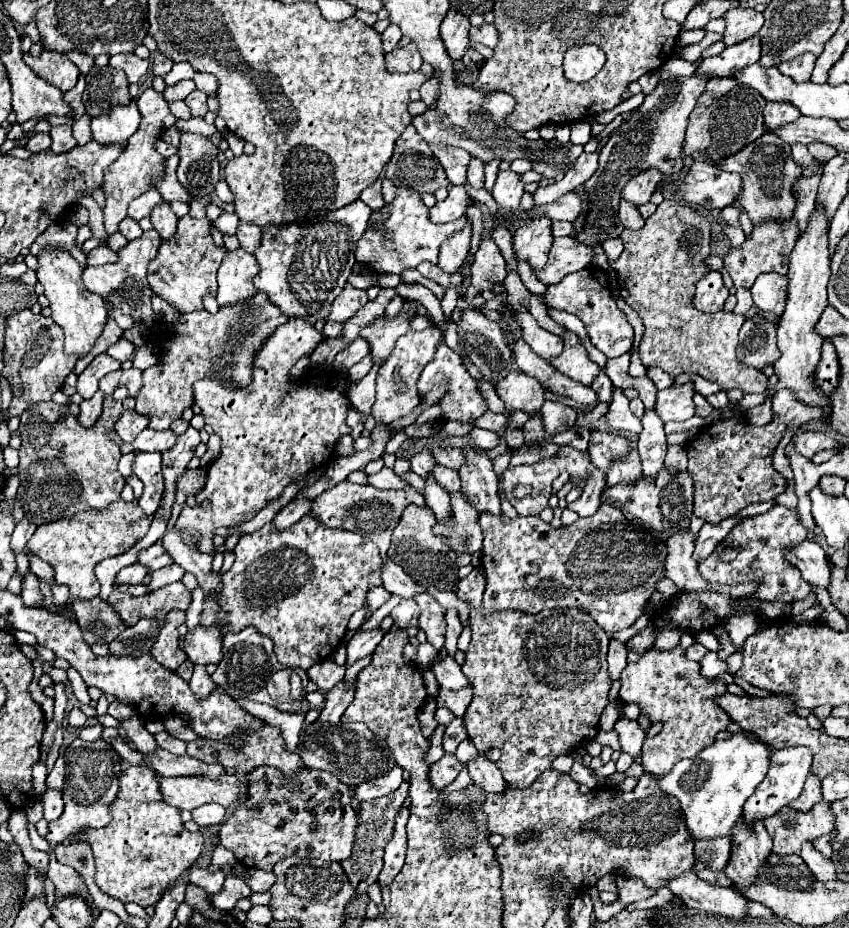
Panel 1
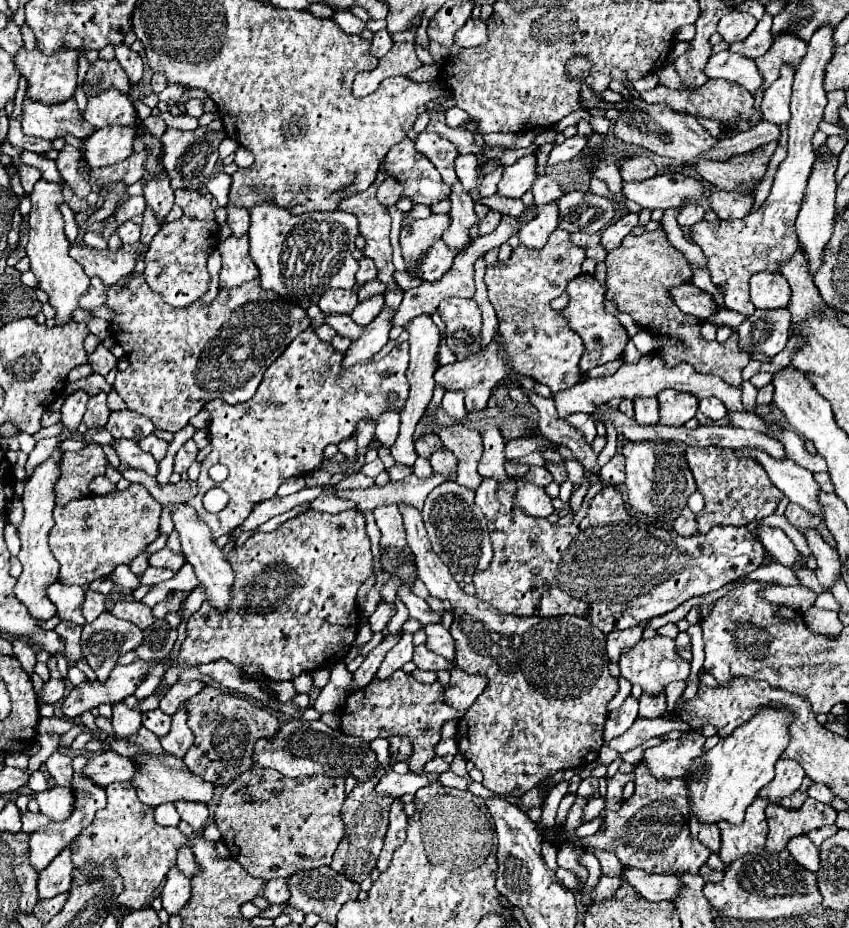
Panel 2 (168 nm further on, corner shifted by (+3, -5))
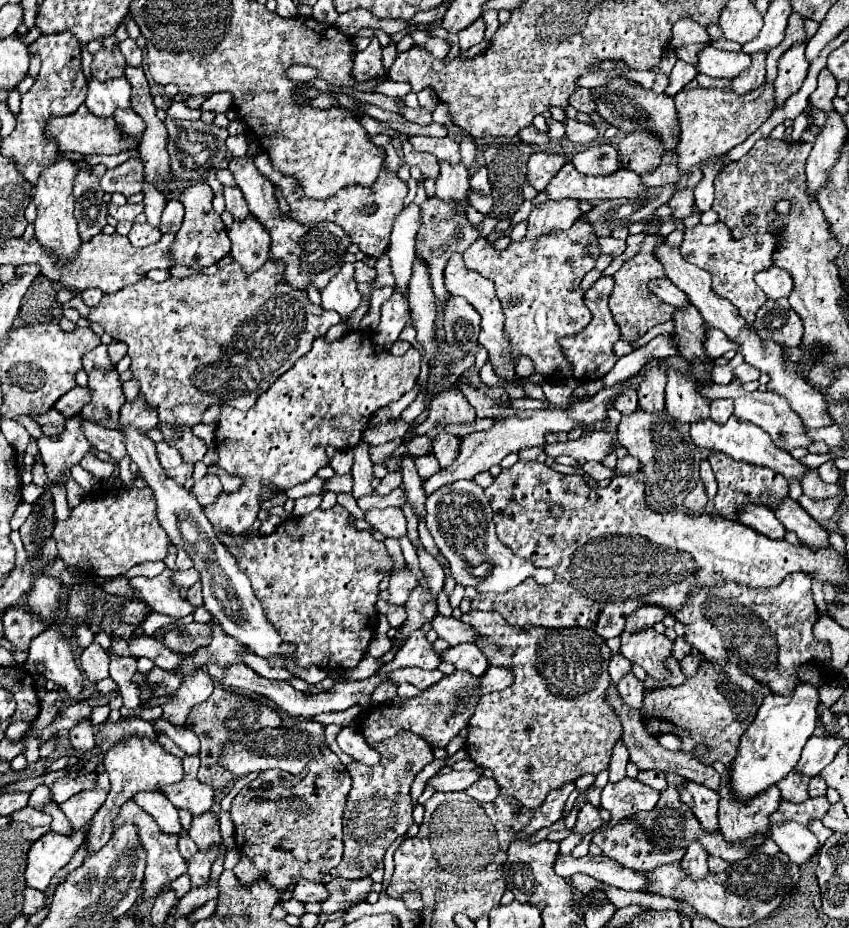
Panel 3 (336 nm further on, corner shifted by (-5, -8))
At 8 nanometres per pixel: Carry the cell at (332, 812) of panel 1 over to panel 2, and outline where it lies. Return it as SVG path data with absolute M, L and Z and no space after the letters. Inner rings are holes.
M252 766L244 774L240 774L224 792L216 806L216 824L222 832L222 840L230 850L230 858L240 862L248 874L262 880L286 878L300 870L312 870L320 866L328 866L332 862L332 854L344 836L344 822L340 820L340 808L344 802L344 780L332 776L300 776L288 780L272 768Z

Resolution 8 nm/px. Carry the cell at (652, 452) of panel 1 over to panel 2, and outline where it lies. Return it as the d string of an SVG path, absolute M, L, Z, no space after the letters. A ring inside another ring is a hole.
M636 396L634 398L634 418L638 424L642 426L654 426L658 424L658 400L652 396L652 398L642 398L642 396Z

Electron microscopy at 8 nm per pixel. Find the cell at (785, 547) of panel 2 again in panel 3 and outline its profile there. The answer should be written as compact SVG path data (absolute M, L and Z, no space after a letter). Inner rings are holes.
M744 505L740 507L740 523L756 529L758 533L772 537L772 539L784 539L786 529L776 519L776 515L768 507L760 505Z

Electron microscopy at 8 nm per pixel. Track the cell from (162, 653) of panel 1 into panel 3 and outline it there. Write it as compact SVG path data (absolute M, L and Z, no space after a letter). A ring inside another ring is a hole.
M194 583L192 587L186 589L186 599L194 607L200 607L202 605L202 587L200 587L200 583Z

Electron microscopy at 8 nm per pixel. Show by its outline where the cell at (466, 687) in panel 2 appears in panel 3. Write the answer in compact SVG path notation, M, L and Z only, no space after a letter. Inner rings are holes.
M488 667L488 671L482 677L478 677L478 681L480 681L480 685L478 685L480 695L486 695L486 693L502 691L508 685L512 685L514 675L506 667Z

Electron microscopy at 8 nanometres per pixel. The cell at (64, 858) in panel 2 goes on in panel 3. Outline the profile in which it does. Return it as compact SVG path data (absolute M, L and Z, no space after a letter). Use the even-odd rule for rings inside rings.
M138 737L120 741L118 745L114 745L104 757L104 767L106 767L106 773L110 775L112 787L110 787L108 799L104 801L104 807L92 819L92 827L86 839L86 859L88 855L94 855L96 851L100 851L100 847L104 847L108 839L112 837L112 821L118 815L118 809L124 803L124 799L134 797L138 791L160 791L162 787L184 779L180 757L166 753L160 747L160 743L154 743L150 739L138 739Z

